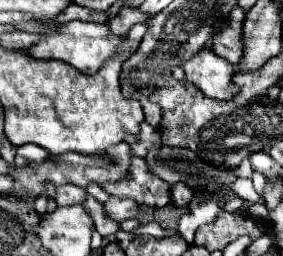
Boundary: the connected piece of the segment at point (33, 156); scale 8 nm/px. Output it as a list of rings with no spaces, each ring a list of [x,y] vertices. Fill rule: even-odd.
[[[20,145],[16,149],[16,165],[26,165],[26,163],[38,163],[48,161],[48,153],[40,149],[40,145]]]

